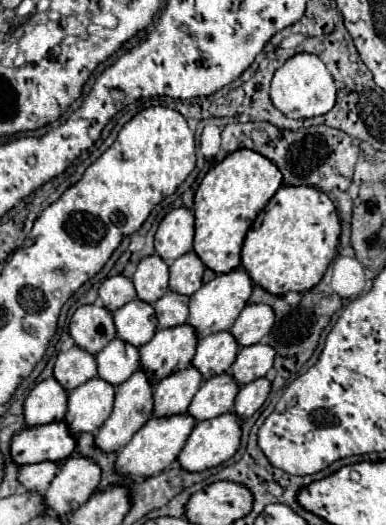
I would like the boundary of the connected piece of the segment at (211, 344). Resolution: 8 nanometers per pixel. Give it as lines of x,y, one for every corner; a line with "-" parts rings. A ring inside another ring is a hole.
218,332
202,338
196,348
192,366
202,374
202,380
210,380
228,372
238,354
238,342
230,332

